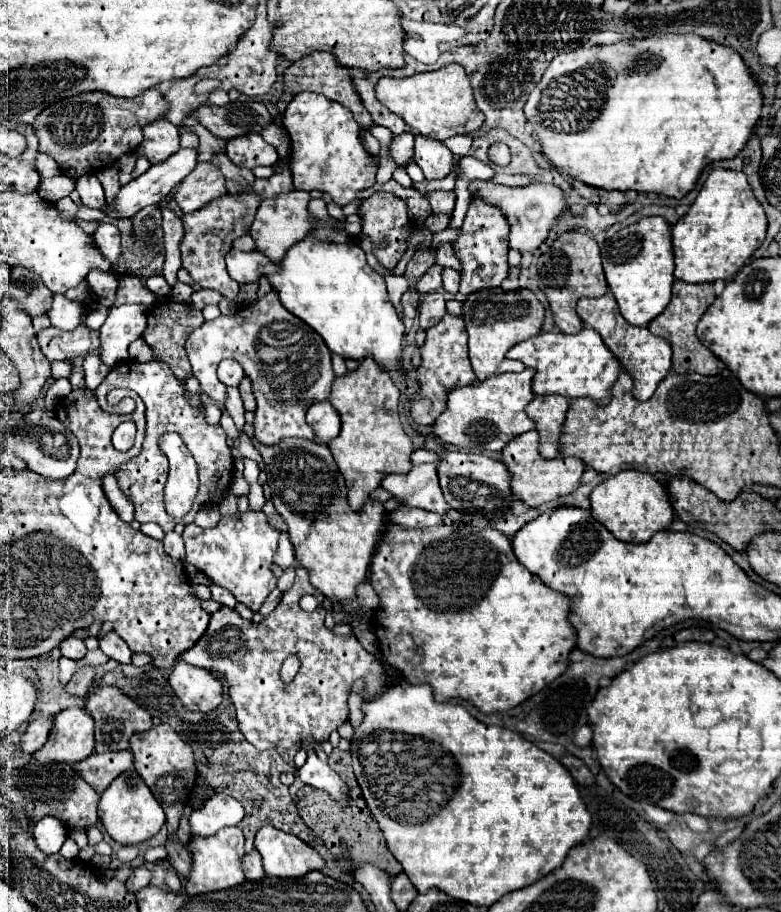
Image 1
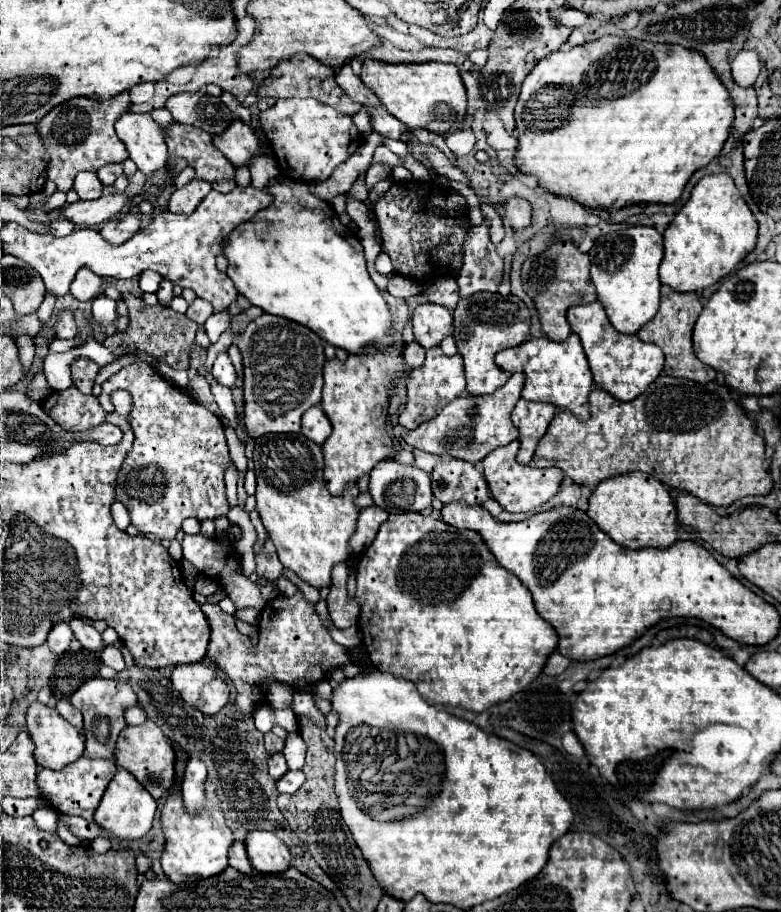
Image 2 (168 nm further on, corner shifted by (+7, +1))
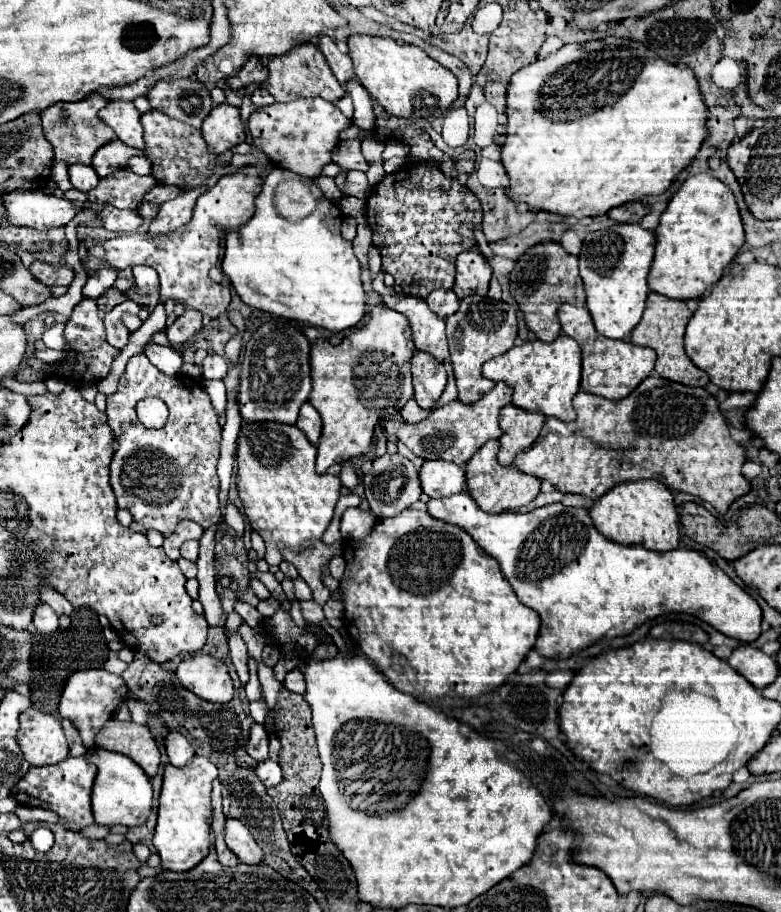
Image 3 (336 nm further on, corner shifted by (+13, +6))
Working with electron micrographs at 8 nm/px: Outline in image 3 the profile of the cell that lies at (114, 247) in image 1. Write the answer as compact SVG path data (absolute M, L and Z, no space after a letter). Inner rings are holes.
M102 206L98 212L98 218L102 220L102 226L116 234L128 234L136 232L142 224L142 218L136 210L118 210L114 206Z

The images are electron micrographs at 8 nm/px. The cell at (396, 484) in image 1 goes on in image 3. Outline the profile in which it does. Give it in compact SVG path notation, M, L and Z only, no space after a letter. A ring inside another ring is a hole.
M384 454L376 458L372 462L372 470L364 476L364 496L370 504L370 510L376 514L376 518L400 514L402 510L418 502L420 494L422 494L422 488L420 488L418 468L402 454Z

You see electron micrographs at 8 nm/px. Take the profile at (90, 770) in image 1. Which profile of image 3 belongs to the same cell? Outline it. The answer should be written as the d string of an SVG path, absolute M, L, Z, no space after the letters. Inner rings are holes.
M66 758L60 764L54 766L42 766L42 768L30 768L24 778L10 790L10 796L24 806L38 806L48 808L58 814L58 818L66 820L72 830L80 832L94 824L92 808L90 808L90 794L92 794L92 782L96 778L96 766L88 762L86 758Z

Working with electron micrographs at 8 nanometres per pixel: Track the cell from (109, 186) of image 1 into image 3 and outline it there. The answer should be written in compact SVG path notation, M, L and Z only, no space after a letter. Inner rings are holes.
M112 140L112 142L104 144L102 148L98 148L98 152L92 158L92 168L98 172L100 178L104 178L114 170L126 168L126 162L138 154L140 154L138 150L122 144L120 140Z

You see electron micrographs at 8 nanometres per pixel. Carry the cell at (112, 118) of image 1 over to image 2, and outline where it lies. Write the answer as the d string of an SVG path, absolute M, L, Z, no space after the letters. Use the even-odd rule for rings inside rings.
M124 91L108 101L74 97L66 103L50 109L40 123L36 123L36 131L44 143L44 149L50 157L48 161L48 177L58 185L60 191L70 191L76 173L92 171L96 173L102 165L122 163L128 157L124 143L118 139L114 131L114 123L120 115L130 111L130 93Z

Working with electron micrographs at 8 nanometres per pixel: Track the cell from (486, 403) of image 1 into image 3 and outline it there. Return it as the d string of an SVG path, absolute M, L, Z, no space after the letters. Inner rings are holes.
M498 382L482 400L474 404L462 404L460 400L448 402L428 414L426 420L418 424L406 424L398 420L384 420L386 434L394 434L400 442L404 442L416 456L424 460L448 460L454 464L466 464L472 454L484 446L488 440L498 440L502 436L502 430L498 426L498 414L504 406L508 406L512 400L512 388Z

